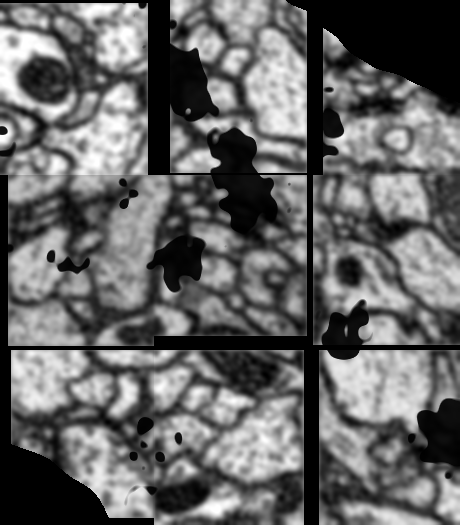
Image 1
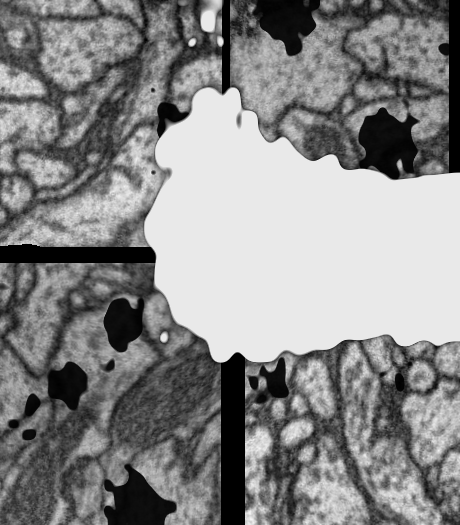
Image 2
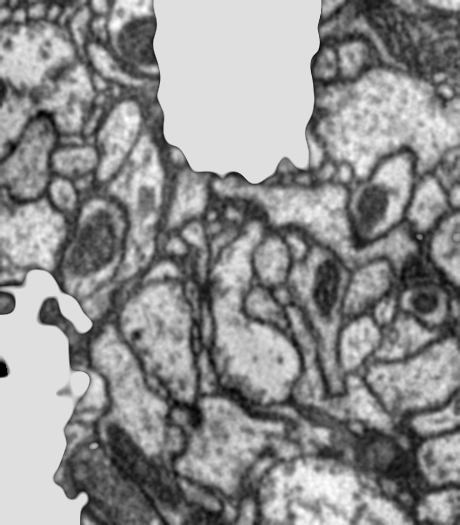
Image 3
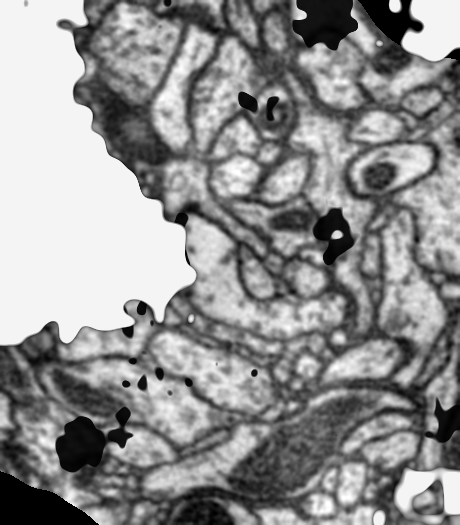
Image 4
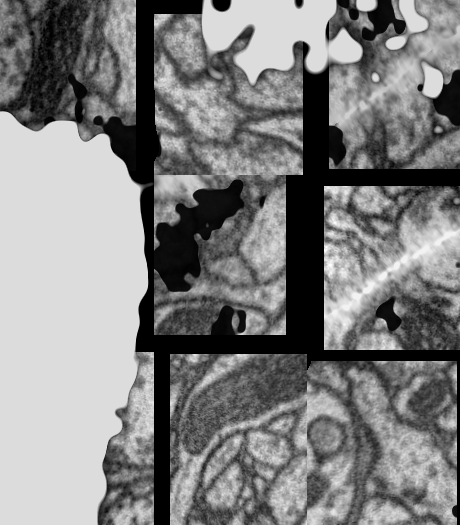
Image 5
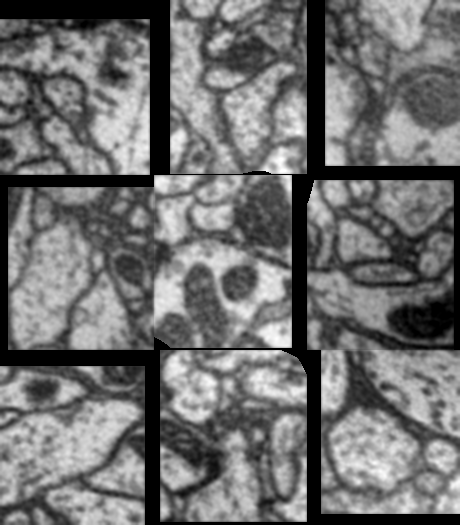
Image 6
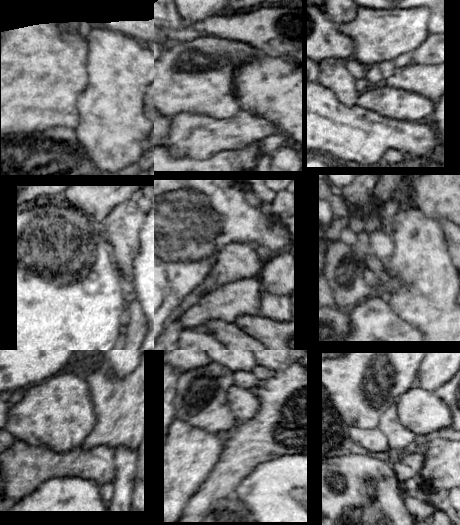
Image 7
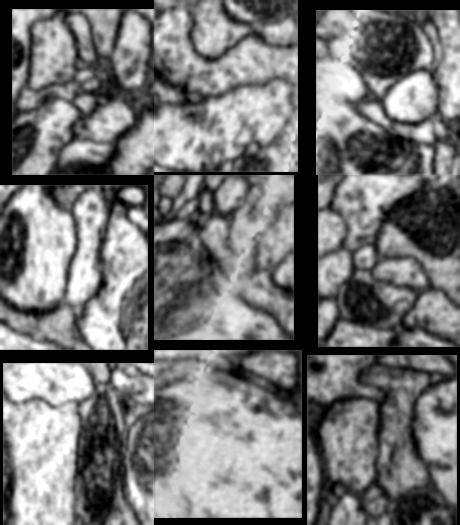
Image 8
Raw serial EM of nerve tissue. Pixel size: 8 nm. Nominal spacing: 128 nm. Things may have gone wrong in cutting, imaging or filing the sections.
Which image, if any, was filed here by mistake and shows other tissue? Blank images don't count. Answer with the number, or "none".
none

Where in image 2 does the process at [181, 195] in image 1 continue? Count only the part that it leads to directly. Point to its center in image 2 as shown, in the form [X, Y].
[278, 409]

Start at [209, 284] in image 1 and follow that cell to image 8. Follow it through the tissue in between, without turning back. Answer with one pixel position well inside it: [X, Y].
[231, 196]

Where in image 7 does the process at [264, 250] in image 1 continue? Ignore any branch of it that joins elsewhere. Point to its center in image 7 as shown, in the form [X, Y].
[240, 261]

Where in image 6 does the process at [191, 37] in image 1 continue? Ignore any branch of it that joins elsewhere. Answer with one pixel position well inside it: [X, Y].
[436, 258]

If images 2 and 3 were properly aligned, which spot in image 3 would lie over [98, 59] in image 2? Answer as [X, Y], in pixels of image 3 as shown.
[389, 403]

